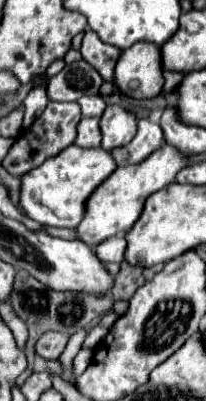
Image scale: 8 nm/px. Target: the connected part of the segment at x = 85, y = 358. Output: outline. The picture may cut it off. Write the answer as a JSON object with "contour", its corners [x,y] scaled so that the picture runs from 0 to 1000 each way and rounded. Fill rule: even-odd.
{"contour":[[[388,870],[379,883],[354,895],[354,930],[369,940],[398,933],[427,915],[427,908],[442,903],[451,883],[451,870]]]}

